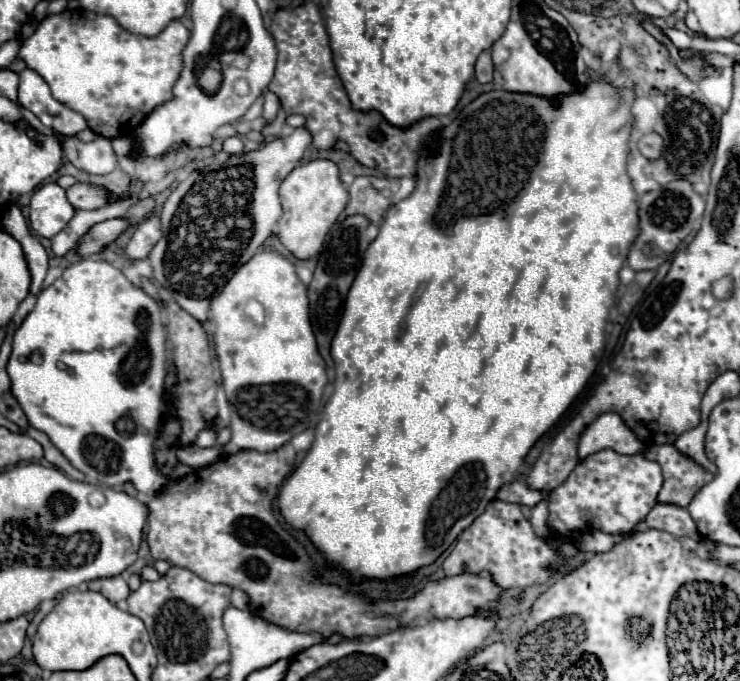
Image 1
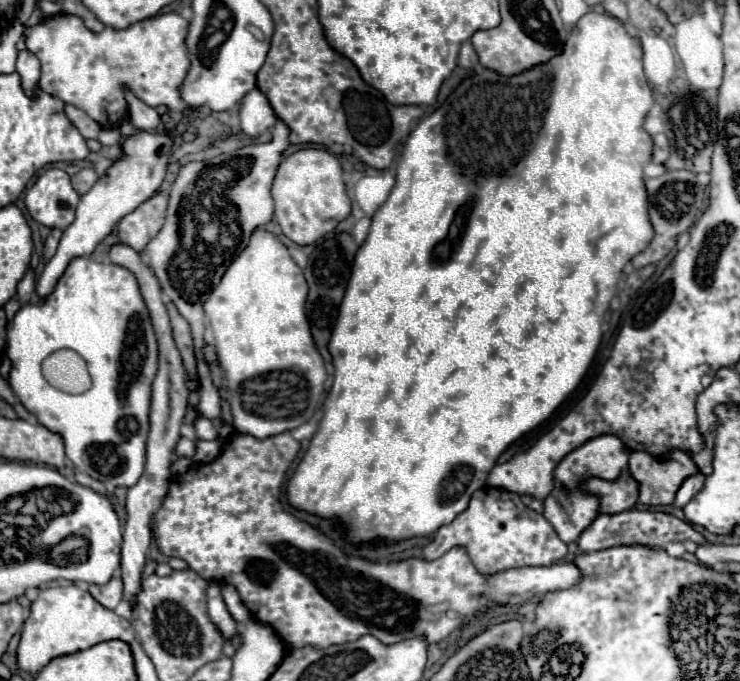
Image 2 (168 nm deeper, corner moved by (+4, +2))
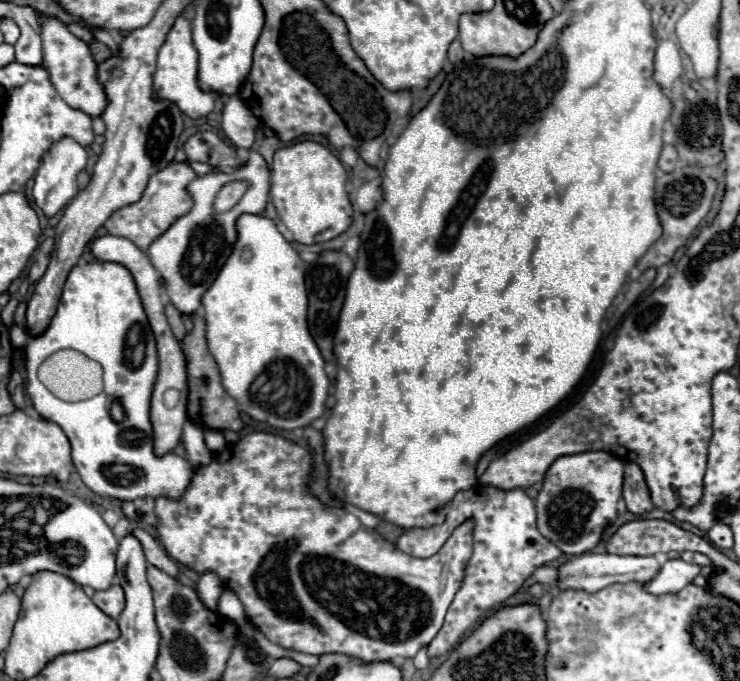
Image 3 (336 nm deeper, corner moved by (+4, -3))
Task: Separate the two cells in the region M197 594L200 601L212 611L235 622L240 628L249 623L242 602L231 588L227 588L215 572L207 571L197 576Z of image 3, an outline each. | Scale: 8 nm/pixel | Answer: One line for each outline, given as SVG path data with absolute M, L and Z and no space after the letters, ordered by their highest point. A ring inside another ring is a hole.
M207 571L197 576L196 581L196 589L200 601L210 610L217 611L218 599L220 599L220 595L222 595L222 591L226 587L222 580L215 572Z
M225 587L218 599L217 612L235 622L240 628L249 623L242 602L231 588Z

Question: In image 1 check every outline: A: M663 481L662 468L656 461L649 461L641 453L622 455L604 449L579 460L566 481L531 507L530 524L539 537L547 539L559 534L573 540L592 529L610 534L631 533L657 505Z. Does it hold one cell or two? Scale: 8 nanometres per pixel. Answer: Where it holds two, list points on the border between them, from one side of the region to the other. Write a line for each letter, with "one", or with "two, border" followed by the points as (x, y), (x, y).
A: two, border (547, 498), (548, 514), (546, 523), (552, 533)

